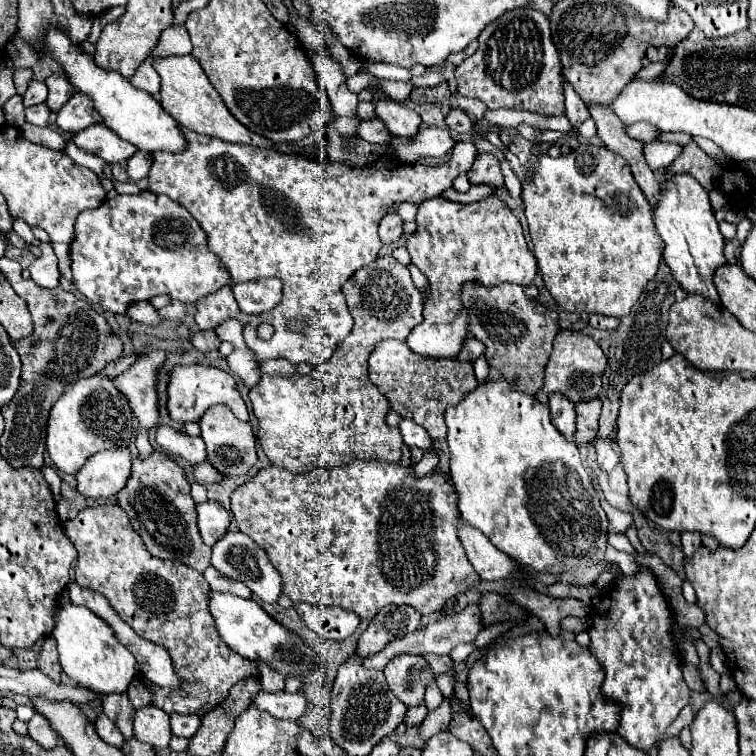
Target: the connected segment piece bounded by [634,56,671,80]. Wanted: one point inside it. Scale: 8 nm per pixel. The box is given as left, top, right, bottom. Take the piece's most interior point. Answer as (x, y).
(650, 72)

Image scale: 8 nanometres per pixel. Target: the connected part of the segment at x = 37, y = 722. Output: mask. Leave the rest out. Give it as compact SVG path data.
M35 714L33 720L29 722L29 736L47 750L59 744L59 736L55 736L55 730L51 728L51 724L47 724L47 720L43 720L43 716L39 714Z

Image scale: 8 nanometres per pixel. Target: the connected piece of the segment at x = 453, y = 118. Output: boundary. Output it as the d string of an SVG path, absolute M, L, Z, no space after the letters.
M451 108L451 112L447 114L445 122L447 122L447 126L449 126L451 130L455 130L455 132L459 132L459 134L471 132L471 128L473 128L473 120L471 120L471 118L467 116L467 112L461 110L461 108Z

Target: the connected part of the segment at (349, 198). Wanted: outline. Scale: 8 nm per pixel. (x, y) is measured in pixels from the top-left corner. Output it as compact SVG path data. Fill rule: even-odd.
M181 126L179 130L183 132L183 136L187 136L187 148L183 148L183 152L151 154L153 164L147 174L149 190L155 194L165 194L173 202L189 210L189 214L199 222L199 226L207 234L207 248L219 258L219 262L231 274L231 284L219 288L215 294L207 294L197 300L197 312L195 312L197 326L201 330L213 330L213 326L203 326L203 324L215 324L217 328L227 318L241 320L245 344L259 362L281 356L291 360L293 364L301 364L301 362L309 362L313 366L325 364L333 356L337 344L353 328L353 318L347 310L345 296L341 294L341 286L355 274L355 270L371 264L377 258L379 248L383 246L377 234L377 224L381 216L387 214L387 210L395 202L419 204L419 200L441 196L445 190L451 188L451 182L457 176L467 174L467 170L475 162L475 156L479 154L473 142L457 142L451 160L441 166L405 164L405 162L383 158L371 168L351 170L351 168L343 168L343 164L329 164L327 158L309 160L297 154L271 152L247 144L231 144L231 142L215 140ZM271 276L283 282L281 304L271 312L263 312L255 316L241 312L233 298L233 286L239 282L271 278ZM299 316L309 322L309 328L305 334L295 334L295 332L291 334L287 330L287 322ZM263 322L275 326L275 334L271 340L259 340L257 336L257 326Z

